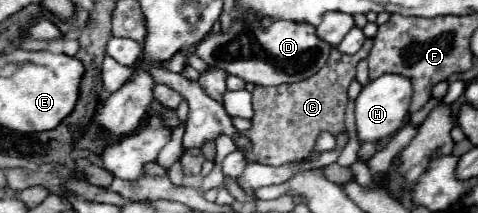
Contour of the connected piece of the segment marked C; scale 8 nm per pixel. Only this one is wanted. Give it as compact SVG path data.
M366 39L362 49L354 55L344 55L338 49L332 49L328 63L312 77L298 83L276 85L254 89L254 119L248 131L240 135L250 139L252 149L244 149L246 159L262 165L286 165L298 159L304 159L312 149L320 131L330 131L338 135L344 131L344 111L348 103L348 87L356 77L356 65L360 59L366 59L372 49L372 39Z

